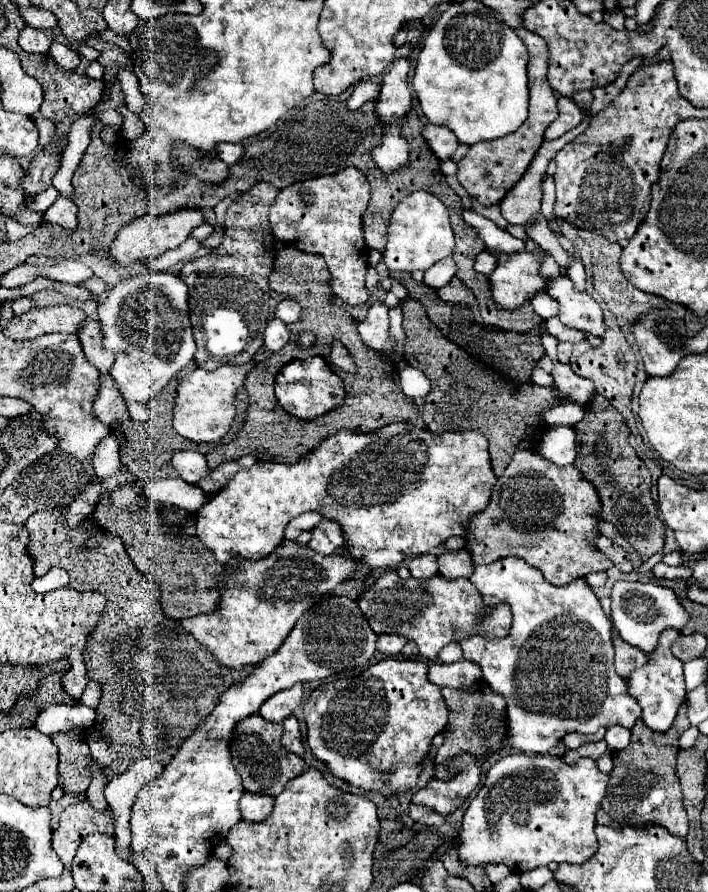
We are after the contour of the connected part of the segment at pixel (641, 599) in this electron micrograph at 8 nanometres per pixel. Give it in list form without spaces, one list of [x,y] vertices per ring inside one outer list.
[[[618,580],[612,586],[612,614],[610,620],[616,632],[632,646],[638,646],[646,654],[654,650],[658,636],[664,628],[682,630],[688,622],[688,612],[680,606],[676,594],[670,588],[662,588],[650,582],[632,582],[632,580]]]

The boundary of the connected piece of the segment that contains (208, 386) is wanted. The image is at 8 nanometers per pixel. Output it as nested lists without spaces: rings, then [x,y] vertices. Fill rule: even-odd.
[[[256,362],[240,366],[220,366],[212,372],[196,368],[188,372],[178,384],[178,396],[174,404],[174,430],[192,442],[218,442],[224,438],[236,416],[236,392],[244,388],[244,380],[252,372]]]

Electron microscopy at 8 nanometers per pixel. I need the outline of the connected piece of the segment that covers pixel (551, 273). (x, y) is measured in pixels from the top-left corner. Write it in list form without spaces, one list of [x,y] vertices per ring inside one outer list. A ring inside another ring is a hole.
[[[545,255],[541,264],[541,275],[545,279],[560,275],[559,267],[551,255]]]

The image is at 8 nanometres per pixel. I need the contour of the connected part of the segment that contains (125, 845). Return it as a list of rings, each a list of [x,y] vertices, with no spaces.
[[[140,758],[136,762],[130,764],[130,768],[120,774],[118,778],[114,778],[106,788],[104,788],[104,796],[110,804],[110,808],[116,814],[116,852],[118,856],[122,856],[122,860],[130,862],[130,808],[132,802],[136,798],[136,794],[140,792],[140,788],[150,782],[152,778],[156,778],[160,772],[164,770],[164,766],[160,762],[152,762],[152,758]]]

